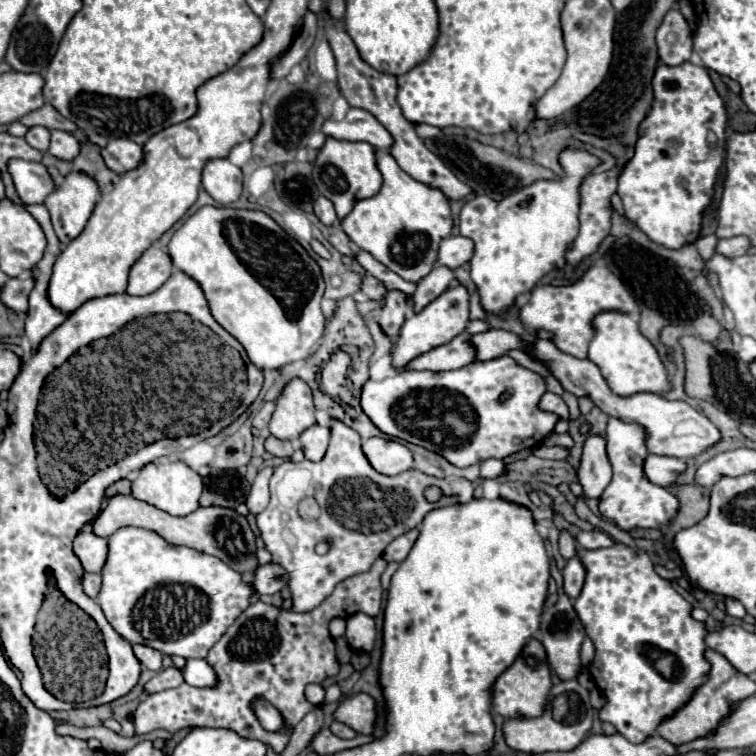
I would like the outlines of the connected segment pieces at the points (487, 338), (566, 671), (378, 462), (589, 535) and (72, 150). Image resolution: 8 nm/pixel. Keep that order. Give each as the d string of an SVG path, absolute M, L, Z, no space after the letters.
M488 330L482 334L474 334L472 344L476 346L476 352L478 352L476 360L492 360L506 354L510 348L524 350L526 346L522 338L506 330Z
M560 592L560 598L558 598L556 606L542 612L538 638L546 648L550 668L560 676L560 680L576 678L578 670L580 670L580 646L582 646L582 640L586 638L586 632L584 632L584 626L582 626L580 618L578 618L570 598L564 592Z
M368 438L362 450L372 468L386 476L396 476L412 468L412 452L392 438Z
M592 530L592 532L578 532L576 536L578 544L586 550L598 550L598 548L608 548L614 544L614 540L602 532L602 530Z
M50 130L52 138L50 138L50 148L48 152L62 158L62 160L72 160L74 156L78 156L80 152L80 144L78 140L64 130Z

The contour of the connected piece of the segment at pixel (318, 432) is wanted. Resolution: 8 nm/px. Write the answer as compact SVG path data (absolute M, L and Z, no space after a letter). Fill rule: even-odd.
M314 424L308 430L304 430L300 436L300 444L302 444L306 458L312 462L320 462L320 458L324 458L326 454L328 438L330 438L330 428Z

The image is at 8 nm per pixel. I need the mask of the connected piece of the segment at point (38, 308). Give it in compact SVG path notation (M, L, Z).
M26 206L30 210L30 214L42 224L44 234L48 238L48 246L46 246L46 254L44 258L38 262L36 270L38 276L34 276L36 286L30 294L30 308L28 308L28 316L26 316L26 336L32 344L32 350L36 350L36 346L40 346L40 342L56 328L64 322L64 314L58 312L46 298L46 290L48 290L48 280L52 274L52 264L54 258L60 254L60 240L54 234L54 228L50 224L50 216L48 210L44 206Z

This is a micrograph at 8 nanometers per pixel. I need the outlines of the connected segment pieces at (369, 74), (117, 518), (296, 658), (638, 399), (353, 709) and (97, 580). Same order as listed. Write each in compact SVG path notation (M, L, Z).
M326 12L326 14L324 14L324 30L326 30L326 34L328 34L330 48L332 48L334 56L336 56L340 94L348 100L350 106L368 110L368 112L392 134L394 144L390 146L388 152L390 152L390 156L398 162L398 166L400 166L406 174L410 174L414 180L418 180L418 182L422 182L422 184L426 184L426 186L430 186L430 188L440 190L448 200L462 200L462 198L466 198L472 190L470 190L464 182L460 182L460 180L444 166L444 162L440 162L440 158L438 158L436 154L432 154L432 152L424 146L422 138L420 138L420 136L416 134L416 130L414 130L414 124L408 122L408 120L402 116L400 106L396 104L396 76L386 74L386 72L378 72L378 70L374 70L372 66L368 66L368 64L360 58L360 54L358 54L358 50L356 50L352 38L348 36L348 32L346 32L346 28L344 28L344 20L336 20L336 18L332 18L332 16Z
M116 494L108 500L108 506L100 512L100 516L94 518L92 522L92 532L96 536L108 538L112 536L118 528L124 526L138 526L138 528L146 528L152 530L156 534L160 534L166 542L170 544L178 544L178 546L188 546L194 550L200 550L204 554L216 556L222 562L230 564L236 572L248 572L248 570L256 570L258 568L258 560L256 560L256 542L254 542L254 534L246 522L244 516L240 516L238 512L230 510L230 508L220 508L220 506L210 506L210 508L198 508L188 516L176 518L170 516L168 512L162 512L146 502L140 502L132 496L124 496L124 494Z
M378 558L372 568L364 574L346 578L336 586L336 590L312 612L292 612L268 606L260 600L252 602L228 628L228 632L212 646L208 652L208 664L216 670L216 688L196 688L186 682L178 688L162 690L140 702L136 710L136 734L148 734L156 728L176 732L182 728L210 726L210 728L230 728L244 738L254 738L266 746L282 752L288 742L288 730L268 732L264 730L250 710L250 702L256 696L272 702L284 716L290 728L296 726L314 706L304 698L304 688L310 682L320 684L328 676L336 676L340 670L334 640L328 632L328 622L332 618L348 618L356 612L376 616L382 606L382 586L380 574L386 562Z
M534 340L536 348L532 352L534 358L544 360L546 366L550 368L550 372L562 382L564 390L576 394L576 396L588 396L592 398L592 402L604 410L608 416L616 416L624 422L634 422L646 428L646 450L650 454L662 454L662 456L674 456L674 458L690 458L696 456L700 452L704 452L706 448L710 448L712 444L716 444L720 440L720 432L718 428L698 410L694 410L692 406L688 406L686 402L678 402L678 400L666 400L658 394L634 394L628 398L616 396L606 380L602 378L600 370L596 364L592 364L588 358L580 360L574 358L570 354L560 352L552 340Z
M358 692L350 696L350 728L358 734L372 734L374 726L374 700L372 696Z
M84 572L82 588L84 588L84 592L86 592L90 598L96 598L100 586L102 586L102 578L100 578L100 574L88 574L88 572Z

